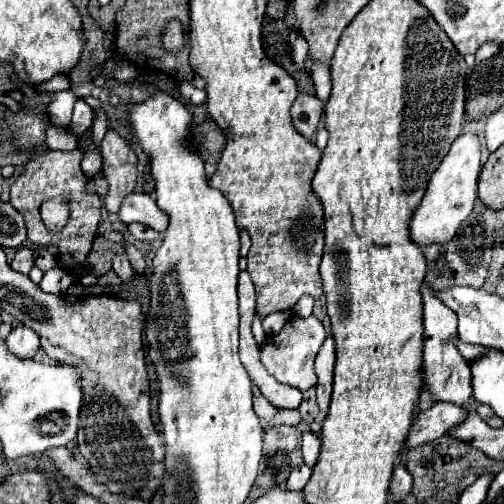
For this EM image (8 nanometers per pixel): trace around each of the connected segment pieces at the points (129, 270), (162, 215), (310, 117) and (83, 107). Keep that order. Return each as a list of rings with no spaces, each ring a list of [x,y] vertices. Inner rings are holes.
[[[125,251],[115,253],[115,257],[113,257],[113,271],[115,271],[123,281],[131,281],[131,279],[133,279],[133,267],[131,267]]]
[[[131,193],[121,211],[117,213],[123,223],[145,223],[157,233],[163,233],[169,227],[169,215],[157,207],[157,203],[147,193]]]
[[[297,95],[293,107],[291,107],[291,117],[295,129],[307,137],[313,139],[317,123],[323,115],[323,101],[317,95]]]
[[[80,99],[74,105],[68,129],[75,136],[82,136],[92,126],[93,119],[93,109],[84,100]]]

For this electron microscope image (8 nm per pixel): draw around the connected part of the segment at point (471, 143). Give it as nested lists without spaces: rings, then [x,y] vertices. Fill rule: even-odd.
[[[463,133],[455,139],[449,153],[433,173],[425,197],[411,219],[411,239],[425,247],[431,243],[449,243],[457,227],[469,217],[477,197],[477,177],[481,171],[481,137],[477,133]]]

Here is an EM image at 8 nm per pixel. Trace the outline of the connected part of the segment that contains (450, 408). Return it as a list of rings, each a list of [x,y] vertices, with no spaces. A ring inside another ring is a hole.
[[[435,403],[431,409],[415,417],[415,423],[409,431],[409,439],[405,447],[411,449],[423,443],[435,441],[443,437],[447,431],[451,431],[451,427],[459,425],[465,417],[467,417],[467,411],[463,411],[463,407],[457,407],[451,403]]]

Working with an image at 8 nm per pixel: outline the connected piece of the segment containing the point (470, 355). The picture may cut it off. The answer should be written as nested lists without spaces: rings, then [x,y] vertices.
[[[459,341],[459,351],[461,351],[461,355],[463,355],[467,361],[475,361],[475,359],[487,355],[489,349],[487,349],[487,347],[481,347],[481,345],[465,345],[465,343]]]

